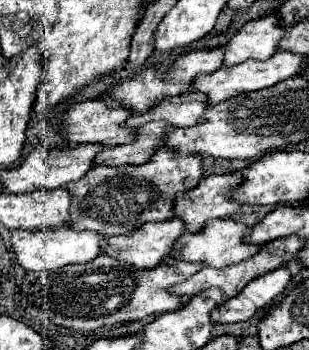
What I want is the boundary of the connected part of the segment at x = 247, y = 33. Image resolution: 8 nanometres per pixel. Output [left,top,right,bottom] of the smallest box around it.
[225,16,285,66]

